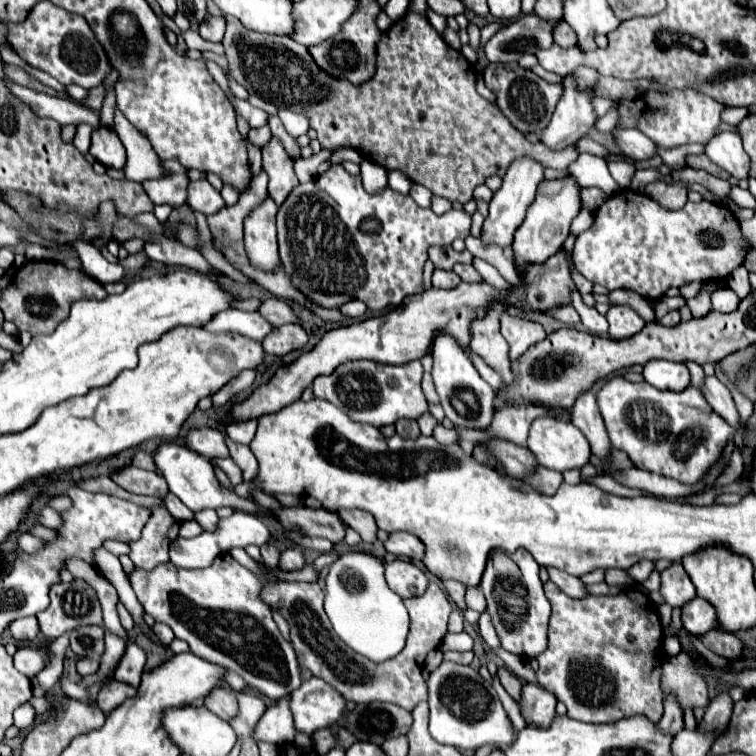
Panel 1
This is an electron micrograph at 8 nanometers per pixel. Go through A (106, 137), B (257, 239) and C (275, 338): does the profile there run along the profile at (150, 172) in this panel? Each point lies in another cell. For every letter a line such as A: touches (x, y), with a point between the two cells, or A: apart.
A: touches (123, 146)
B: apart
C: apart

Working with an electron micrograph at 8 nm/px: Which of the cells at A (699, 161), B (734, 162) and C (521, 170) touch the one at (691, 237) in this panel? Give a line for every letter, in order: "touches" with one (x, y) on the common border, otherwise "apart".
A: apart
B: apart
C: apart

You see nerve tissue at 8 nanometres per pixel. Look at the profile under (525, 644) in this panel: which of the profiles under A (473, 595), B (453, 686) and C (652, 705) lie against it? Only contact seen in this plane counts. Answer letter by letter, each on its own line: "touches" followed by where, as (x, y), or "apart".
A: touches (483, 596)
B: apart
C: touches (548, 620)

